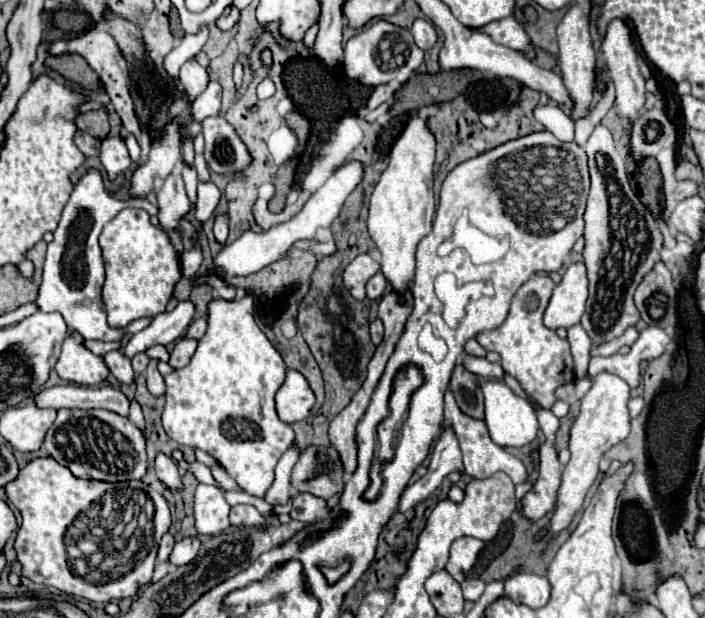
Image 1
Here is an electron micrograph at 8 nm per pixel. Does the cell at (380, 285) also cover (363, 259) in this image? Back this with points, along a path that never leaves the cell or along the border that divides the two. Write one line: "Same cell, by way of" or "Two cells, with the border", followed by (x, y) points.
Two cells, with the border (367, 300), (367, 294), (365, 289), (366, 282), (368, 282), (368, 280), (372, 276), (374, 276), (374, 274), (376, 274), (376, 272), (381, 271)

